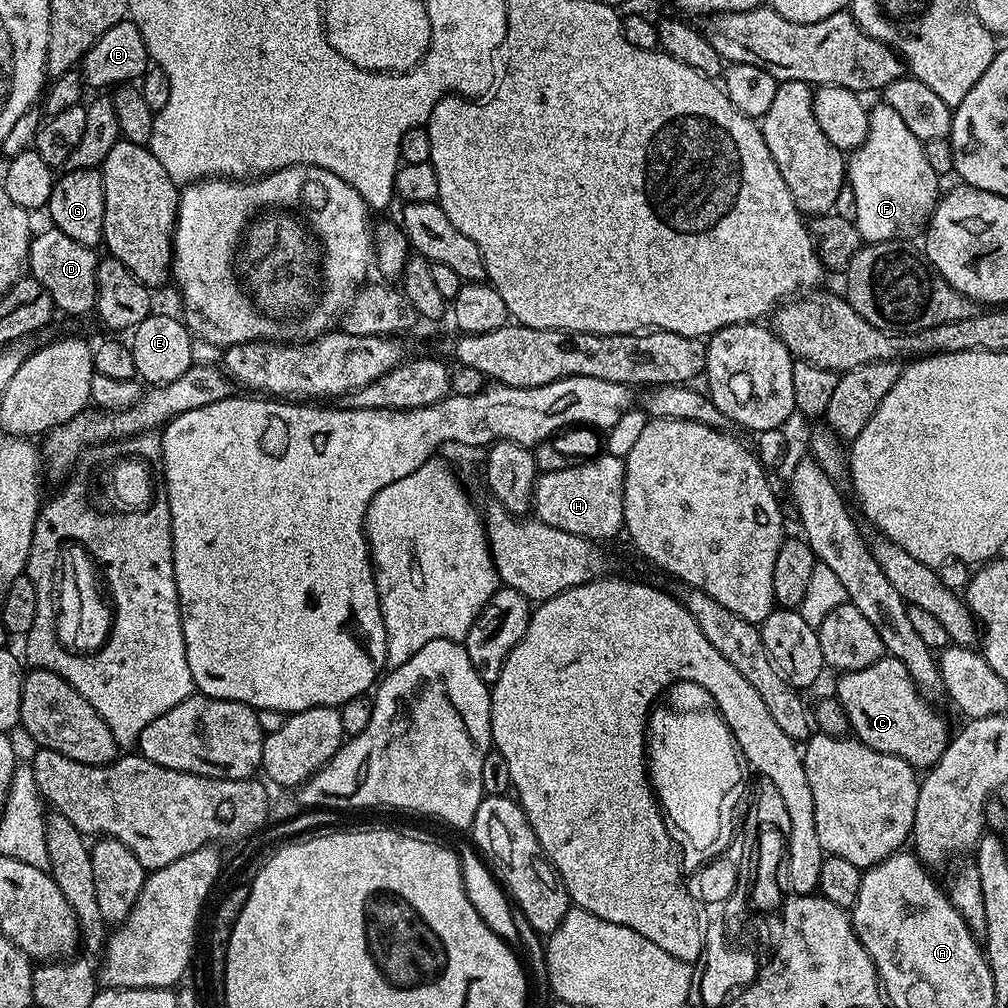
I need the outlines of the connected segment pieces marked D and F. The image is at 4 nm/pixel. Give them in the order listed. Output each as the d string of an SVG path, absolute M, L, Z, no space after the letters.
M51 226L45 227L45 232L37 231L32 237L32 245L28 247L27 271L31 279L37 280L44 287L46 294L55 302L57 309L62 313L69 312L72 316L84 316L91 313L96 306L96 266L98 256L93 249L82 242L74 242L70 234L62 234Z
M877 104L877 108L868 113L868 133L862 146L852 151L846 160L846 184L850 192L852 188L852 204L856 207L854 223L864 244L884 244L888 240L908 242L913 239L911 236L919 237L927 229L936 201L942 195L942 180L930 167L924 141L910 134L906 122L902 122L901 116L890 110L888 104Z

